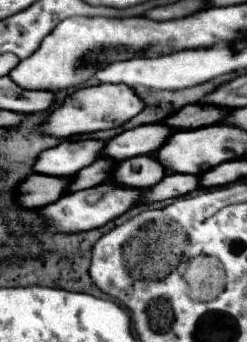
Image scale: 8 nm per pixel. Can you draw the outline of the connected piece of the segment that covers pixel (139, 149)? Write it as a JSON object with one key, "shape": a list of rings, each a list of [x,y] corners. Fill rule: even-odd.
{"shape":[[[165,123],[155,125],[141,125],[131,131],[123,131],[121,135],[113,137],[103,151],[103,157],[113,157],[117,161],[125,161],[137,155],[153,155],[161,145],[167,143],[169,135],[173,135],[175,129],[167,127]]]}

